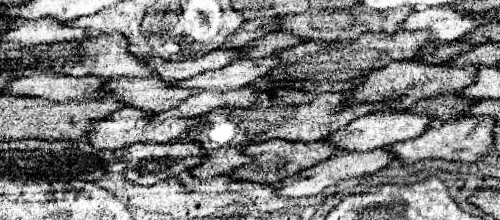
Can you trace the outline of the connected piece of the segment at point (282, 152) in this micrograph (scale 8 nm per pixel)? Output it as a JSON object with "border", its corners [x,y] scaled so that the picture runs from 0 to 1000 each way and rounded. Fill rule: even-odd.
{"border":[[[534,636],[534,645],[518,645],[518,655],[502,655],[490,673],[494,700],[506,709],[506,736],[466,773],[466,809],[478,818],[502,818],[502,827],[562,827],[574,800],[586,800],[610,764],[622,764],[630,745],[638,745],[642,727],[666,709],[670,673],[658,673],[658,655],[650,655],[650,636],[634,636],[634,645],[574,645],[574,636]]]}

